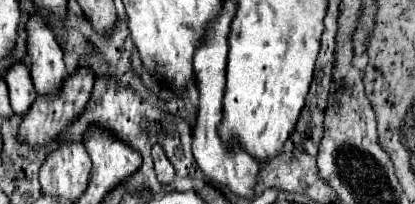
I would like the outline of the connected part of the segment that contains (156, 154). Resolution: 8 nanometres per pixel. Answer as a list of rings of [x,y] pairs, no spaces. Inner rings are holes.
[[[154,146],[154,150],[152,150],[152,160],[154,160],[154,172],[156,172],[158,182],[160,182],[164,188],[168,188],[168,186],[172,184],[172,180],[174,180],[174,168],[172,168],[172,164],[168,162],[168,158],[166,158],[166,154],[162,152],[160,146]]]

